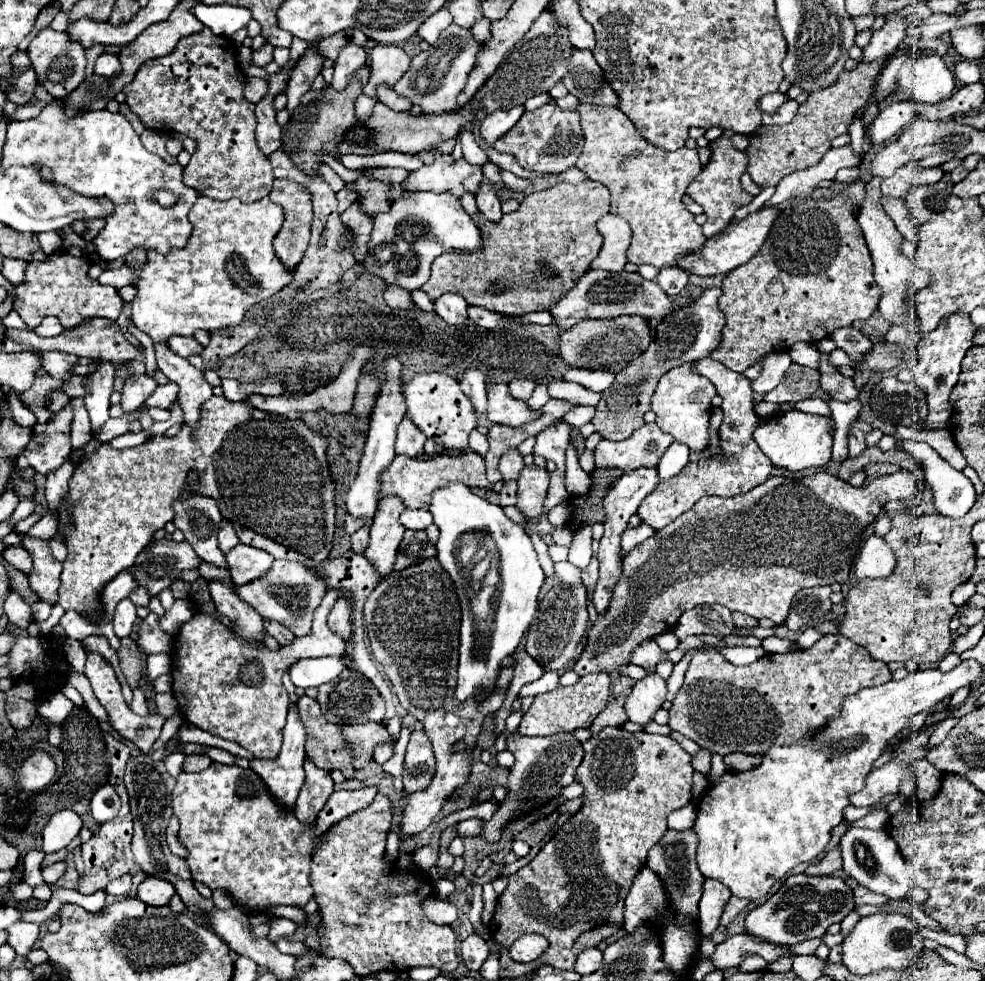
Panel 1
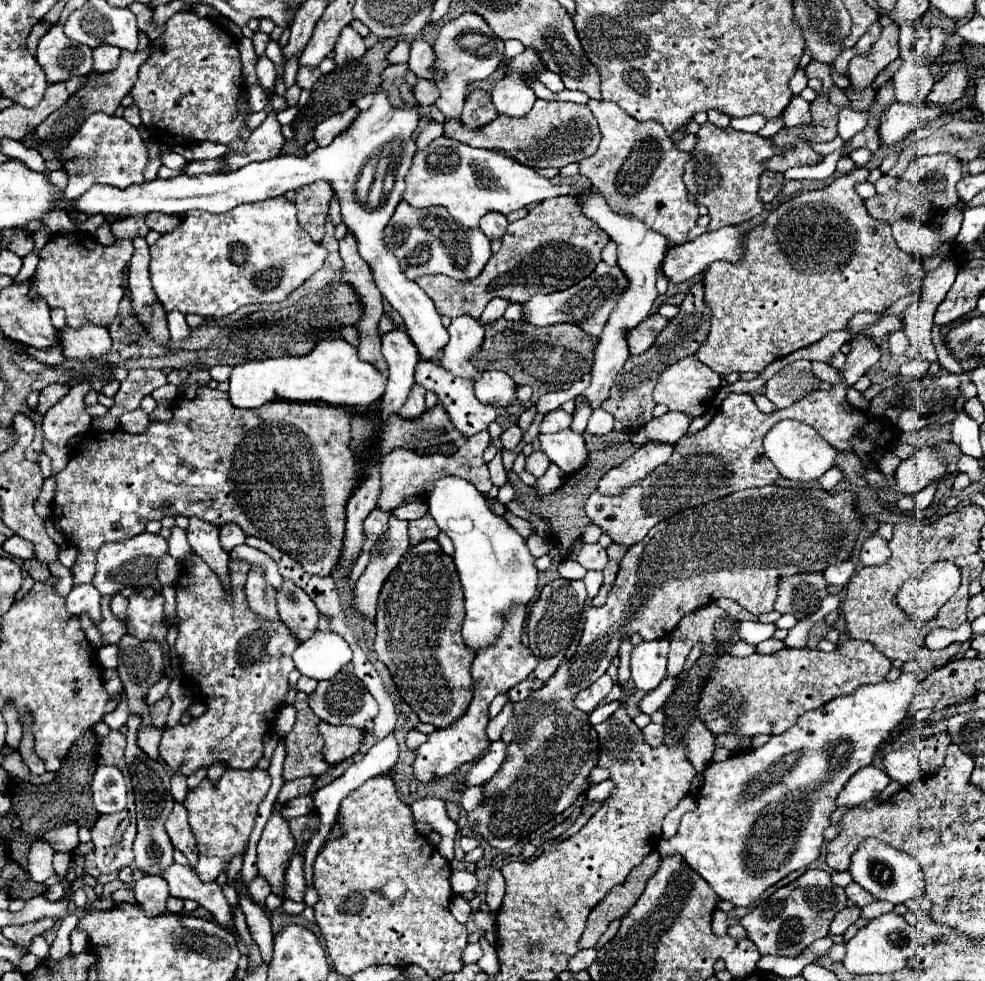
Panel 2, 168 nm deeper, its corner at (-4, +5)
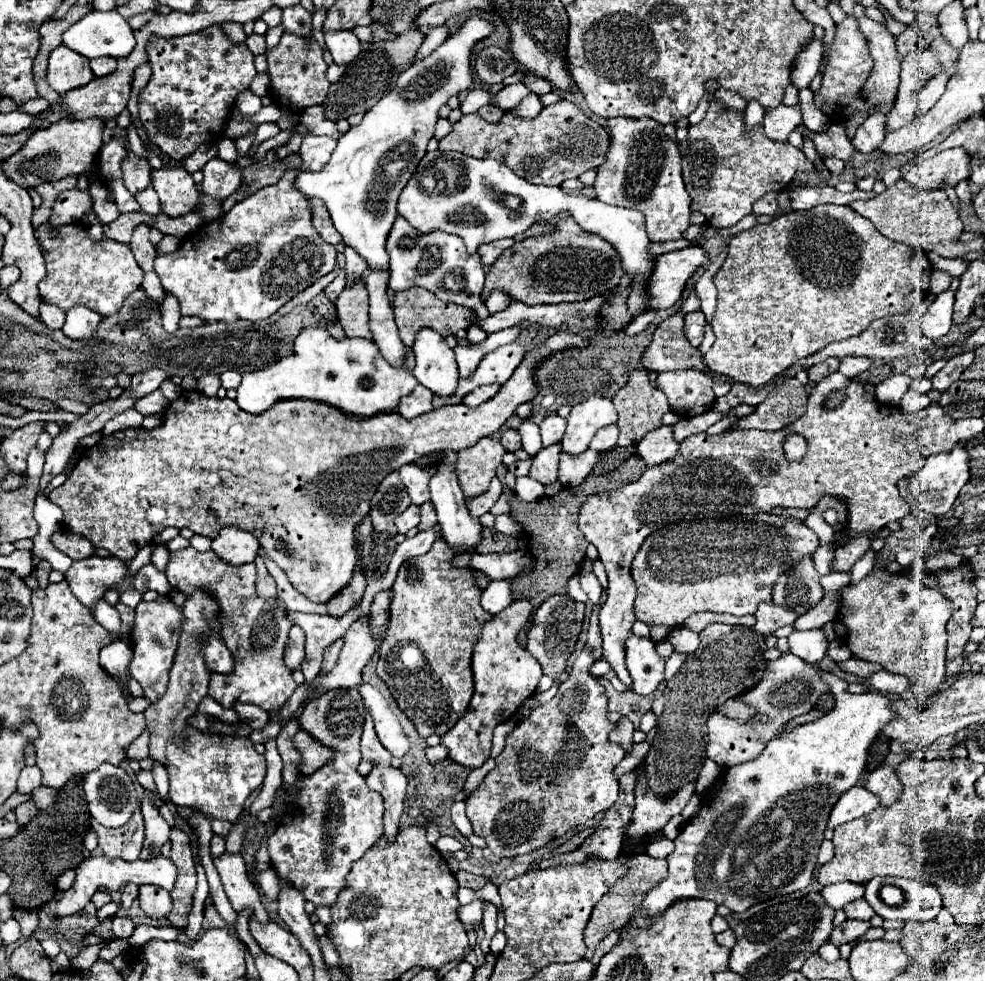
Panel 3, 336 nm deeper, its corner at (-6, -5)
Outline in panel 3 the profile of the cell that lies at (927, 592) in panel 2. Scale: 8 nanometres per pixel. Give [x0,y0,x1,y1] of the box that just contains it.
[838,569,952,691]

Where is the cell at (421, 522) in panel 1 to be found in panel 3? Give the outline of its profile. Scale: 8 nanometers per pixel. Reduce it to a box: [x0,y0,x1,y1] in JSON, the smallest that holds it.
[396,505,420,533]

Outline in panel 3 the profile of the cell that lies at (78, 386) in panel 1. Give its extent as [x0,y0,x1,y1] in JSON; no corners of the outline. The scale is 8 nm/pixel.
[2,421,46,473]

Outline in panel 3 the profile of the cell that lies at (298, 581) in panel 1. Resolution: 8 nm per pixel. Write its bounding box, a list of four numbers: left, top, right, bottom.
[284,625,304,669]

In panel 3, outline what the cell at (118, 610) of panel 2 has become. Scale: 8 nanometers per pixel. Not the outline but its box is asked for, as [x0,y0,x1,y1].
[92,599,122,639]

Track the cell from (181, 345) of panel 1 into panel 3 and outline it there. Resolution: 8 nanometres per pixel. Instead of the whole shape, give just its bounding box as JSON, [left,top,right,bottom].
[162,295,180,333]

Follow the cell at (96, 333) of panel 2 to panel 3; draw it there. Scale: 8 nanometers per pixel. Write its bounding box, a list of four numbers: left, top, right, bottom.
[62,305,102,343]

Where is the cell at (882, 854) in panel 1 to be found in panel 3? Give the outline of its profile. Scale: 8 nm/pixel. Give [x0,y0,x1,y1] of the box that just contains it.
[864,877,942,921]

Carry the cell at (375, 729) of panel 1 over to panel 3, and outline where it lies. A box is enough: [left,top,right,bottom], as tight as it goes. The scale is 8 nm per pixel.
[294,731,334,775]

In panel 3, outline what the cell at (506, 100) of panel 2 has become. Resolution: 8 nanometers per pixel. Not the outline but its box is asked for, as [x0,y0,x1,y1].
[506,93,542,119]

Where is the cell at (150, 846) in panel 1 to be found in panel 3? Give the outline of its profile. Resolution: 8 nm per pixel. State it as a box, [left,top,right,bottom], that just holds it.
[140,791,170,859]

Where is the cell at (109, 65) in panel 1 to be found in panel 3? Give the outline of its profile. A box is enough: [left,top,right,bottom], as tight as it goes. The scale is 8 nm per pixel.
[90,57,116,77]

